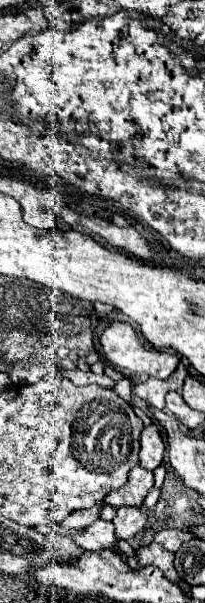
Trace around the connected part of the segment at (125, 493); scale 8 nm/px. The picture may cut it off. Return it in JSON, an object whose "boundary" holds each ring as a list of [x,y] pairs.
{"boundary":[[[133,467],[133,471],[129,473],[129,481],[125,487],[121,487],[119,491],[111,491],[105,497],[105,503],[111,507],[121,507],[121,505],[131,505],[131,507],[141,507],[143,499],[147,497],[147,493],[153,487],[153,473],[145,471],[143,467]]]}

